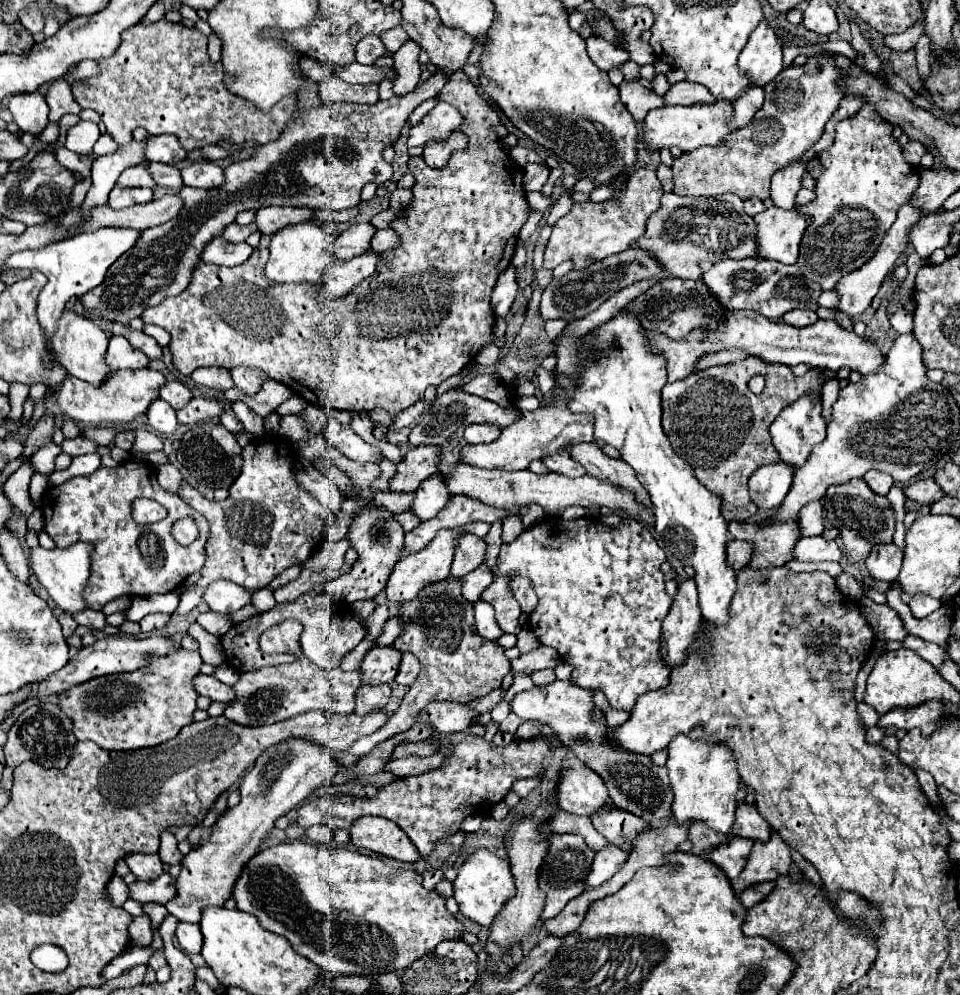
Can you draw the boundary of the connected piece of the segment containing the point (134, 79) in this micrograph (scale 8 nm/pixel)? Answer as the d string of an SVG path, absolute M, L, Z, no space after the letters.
M162 18L160 22L140 20L138 24L122 32L122 42L114 56L98 60L100 72L96 76L72 84L74 100L82 108L96 110L106 126L106 132L120 146L128 144L130 132L138 126L146 128L150 136L174 134L178 136L180 144L186 146L186 150L218 144L222 142L222 138L234 144L242 142L268 144L272 140L278 140L284 126L298 110L298 98L282 98L282 102L278 102L278 106L274 106L270 114L262 114L260 110L256 110L252 102L246 102L244 98L238 98L236 94L230 94L230 90L226 90L226 70L222 70L222 62L212 62L208 58L206 44L208 38L196 28L186 28L184 24L174 24L168 22L166 18Z

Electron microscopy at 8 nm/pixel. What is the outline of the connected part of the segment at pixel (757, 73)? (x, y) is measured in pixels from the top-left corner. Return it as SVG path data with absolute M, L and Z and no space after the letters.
M762 20L750 34L744 50L740 52L738 66L750 76L754 86L766 86L782 72L782 46L766 20Z

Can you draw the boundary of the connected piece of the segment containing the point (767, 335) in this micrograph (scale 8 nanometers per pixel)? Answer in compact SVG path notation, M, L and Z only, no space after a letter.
M726 310L726 320L716 330L702 328L692 330L686 338L674 342L666 338L662 332L648 332L648 346L652 354L662 354L668 364L668 382L682 380L690 376L698 364L698 360L712 352L722 350L744 350L746 356L760 358L766 364L808 364L812 368L830 368L840 370L842 366L850 366L852 370L860 370L860 374L872 374L882 368L884 354L876 344L866 340L864 336L856 336L852 330L840 328L834 320L818 320L812 326L794 328L784 322L772 322L762 318L762 314L754 314L750 310Z

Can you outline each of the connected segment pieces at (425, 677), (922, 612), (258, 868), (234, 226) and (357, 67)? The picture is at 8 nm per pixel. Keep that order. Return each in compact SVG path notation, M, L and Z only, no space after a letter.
M450 576L442 582L424 586L418 592L418 598L400 604L398 616L402 618L402 632L394 640L394 648L400 652L416 654L422 670L404 696L400 710L386 722L386 726L352 744L350 752L360 756L370 754L380 742L416 724L416 716L426 704L438 700L456 700L468 704L500 688L502 678L510 672L510 660L504 658L502 646L498 642L482 638L474 632L474 628L470 628L470 622L474 622L474 612L472 602L462 596L462 578Z
M922 594L922 596L912 596L912 600L910 600L908 606L910 606L910 610L912 610L912 614L916 618L924 618L924 616L932 614L934 610L938 610L940 602L936 598L930 598L930 596Z
M282 842L278 846L266 848L262 852L258 852L254 858L250 858L250 862L246 862L240 878L236 880L234 888L232 888L232 898L236 900L238 910L242 912L250 912L258 918L260 926L268 932L280 934L284 936L292 948L306 956L308 960L316 962L320 968L330 970L334 974L358 974L358 976L378 976L378 974L386 974L386 972L394 972L394 970L402 970L406 966L410 966L414 960L422 958L426 952L434 950L436 944L444 942L444 940L454 940L458 938L460 930L462 930L462 922L458 922L444 906L444 898L440 898L434 892L428 892L422 886L422 874L416 870L404 870L404 868L392 868L388 866L384 860L380 858L372 858L366 854L360 854L356 850L348 850L348 848L340 848L340 846L320 846L320 844L308 844L308 842Z
M232 222L226 230L224 230L224 238L228 238L230 242L244 242L250 234L254 234L254 226L248 224L248 226L240 226L238 222Z
M352 62L350 66L328 66L332 76L342 78L348 84L368 84L368 82L380 82L384 78L394 78L396 72L392 68L382 70L376 66L362 66L358 62Z

